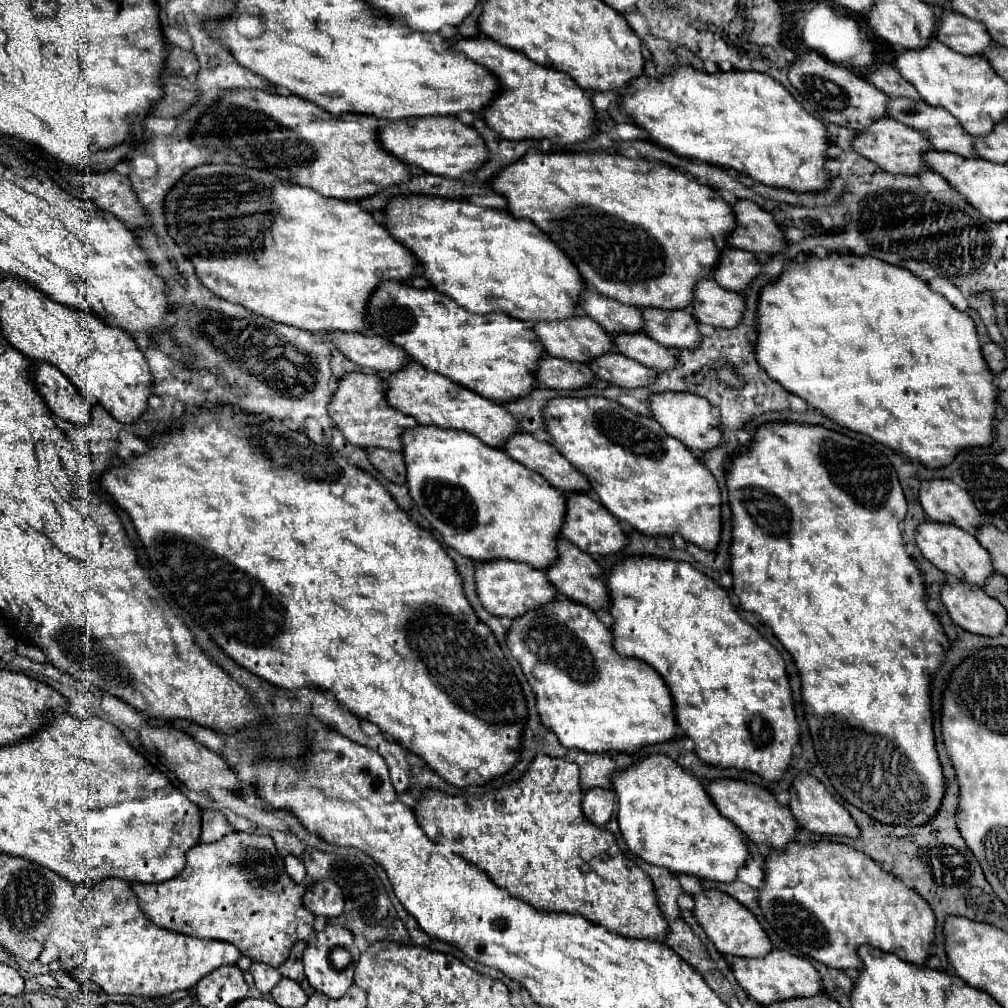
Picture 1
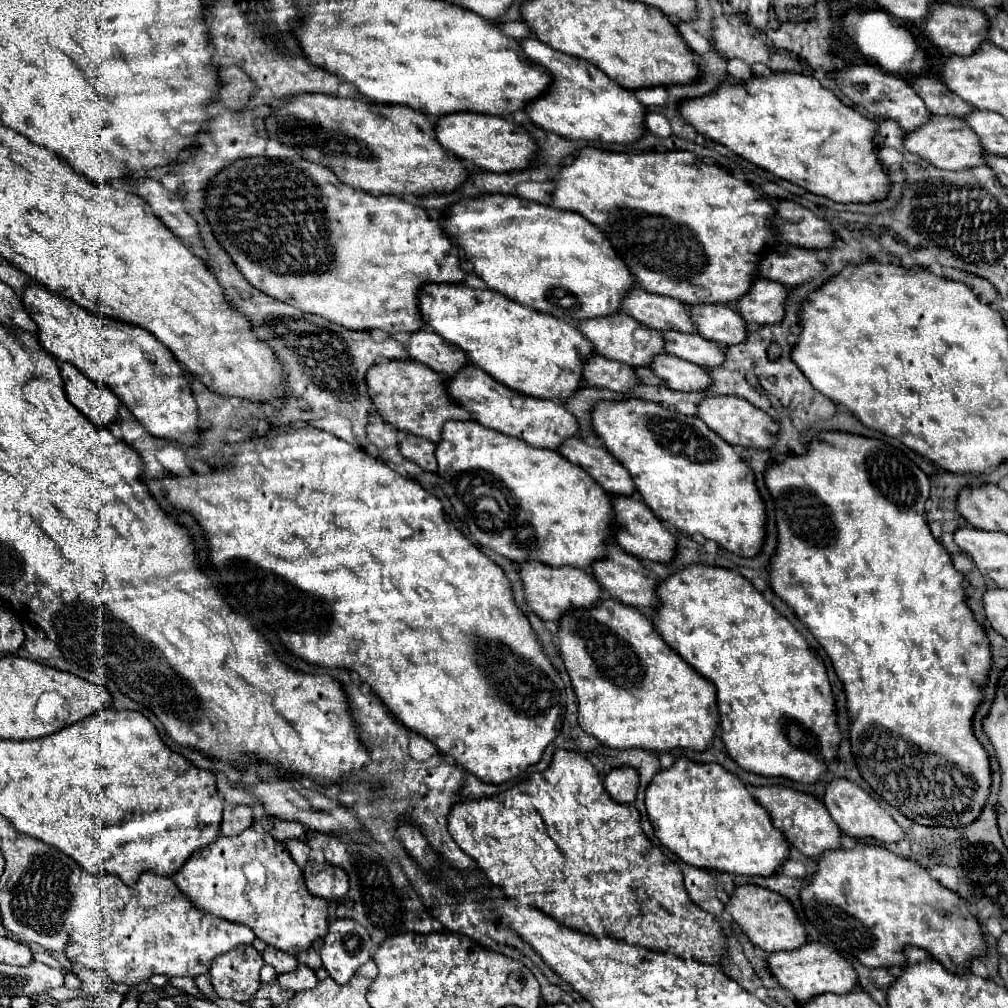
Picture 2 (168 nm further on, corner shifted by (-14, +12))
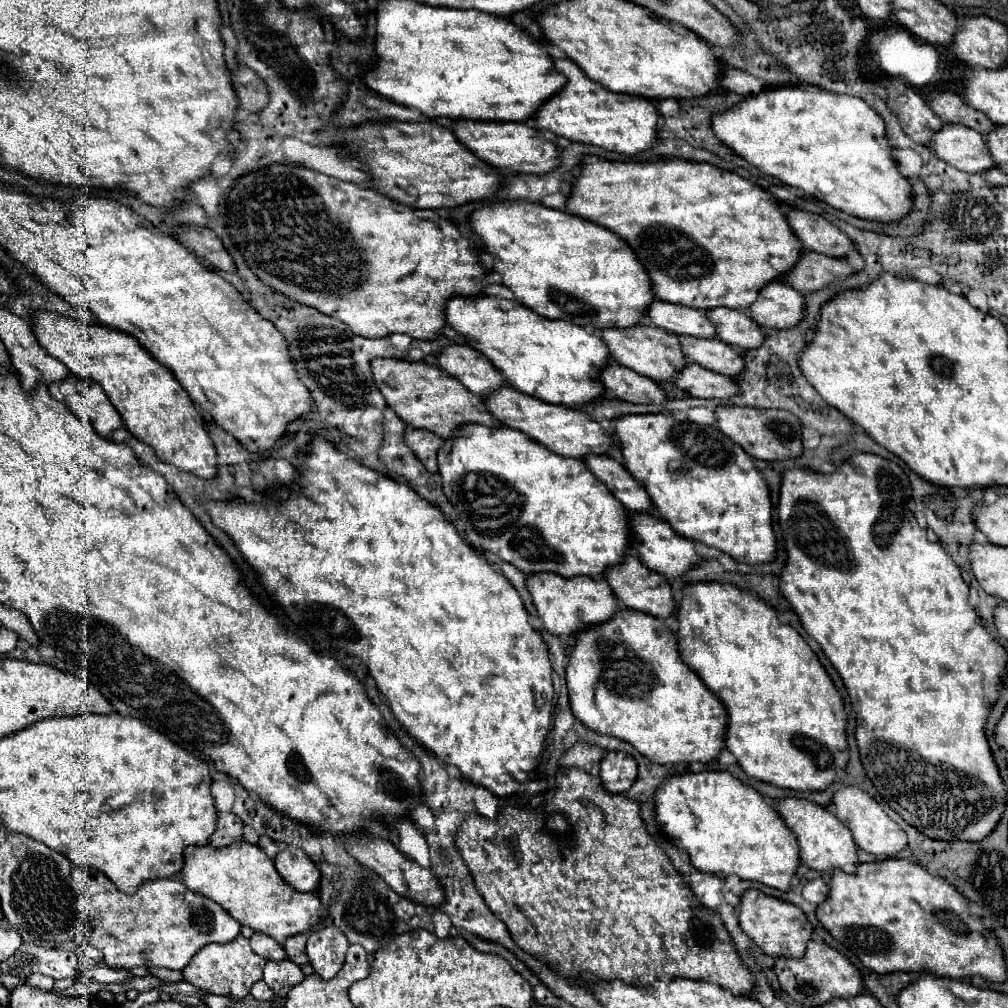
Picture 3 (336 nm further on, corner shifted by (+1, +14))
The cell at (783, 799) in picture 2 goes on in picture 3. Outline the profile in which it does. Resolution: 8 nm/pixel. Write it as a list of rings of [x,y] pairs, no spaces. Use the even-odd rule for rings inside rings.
[[[781,798],[773,806],[783,818],[785,826],[789,826],[789,830],[793,830],[797,836],[801,864],[813,870],[819,870],[819,872],[831,872],[833,868],[855,872],[855,864],[859,862],[855,852],[859,848],[853,844],[851,832],[833,816],[833,812],[809,800],[801,800],[801,798]]]

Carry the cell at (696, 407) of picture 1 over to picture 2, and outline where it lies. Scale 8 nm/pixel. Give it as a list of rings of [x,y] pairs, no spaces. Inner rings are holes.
[[[712,396],[712,398],[706,398],[698,408],[700,408],[698,416],[726,442],[730,442],[734,446],[744,446],[744,448],[756,448],[756,450],[770,450],[774,446],[774,438],[776,438],[780,426],[774,422],[772,416],[768,416],[760,408],[748,404],[744,398]]]

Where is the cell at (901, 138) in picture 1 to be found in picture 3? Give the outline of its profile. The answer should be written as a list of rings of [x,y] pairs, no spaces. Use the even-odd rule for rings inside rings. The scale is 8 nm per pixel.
[[[945,124],[933,132],[929,150],[945,164],[963,172],[983,172],[995,166],[989,148],[985,148],[983,134],[963,124]]]

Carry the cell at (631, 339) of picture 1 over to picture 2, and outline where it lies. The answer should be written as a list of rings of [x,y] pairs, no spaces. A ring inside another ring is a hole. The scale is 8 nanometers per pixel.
[[[664,332],[664,340],[666,352],[672,356],[678,356],[692,364],[700,364],[708,370],[724,364],[724,346],[702,338],[700,334]]]

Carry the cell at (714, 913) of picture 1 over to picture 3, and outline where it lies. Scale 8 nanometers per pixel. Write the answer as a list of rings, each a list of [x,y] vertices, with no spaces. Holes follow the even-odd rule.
[[[749,888],[743,892],[741,902],[737,906],[737,916],[739,916],[739,924],[741,930],[769,956],[777,958],[777,956],[803,956],[805,946],[809,942],[809,936],[813,932],[811,924],[807,922],[805,914],[791,902],[779,900],[775,896],[765,896],[763,892],[759,892],[757,888]]]

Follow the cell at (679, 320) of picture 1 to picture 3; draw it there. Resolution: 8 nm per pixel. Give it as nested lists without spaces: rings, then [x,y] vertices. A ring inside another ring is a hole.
[[[711,308],[701,312],[715,326],[715,336],[725,344],[731,344],[741,350],[749,350],[749,348],[757,348],[757,344],[761,344],[761,340],[765,338],[761,328],[741,310]]]

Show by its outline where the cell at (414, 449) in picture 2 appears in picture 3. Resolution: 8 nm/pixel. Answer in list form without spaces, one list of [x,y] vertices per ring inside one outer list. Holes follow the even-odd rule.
[[[411,428],[405,432],[405,444],[415,452],[415,456],[429,472],[437,472],[437,448],[441,446],[439,436],[433,436],[427,430]]]

